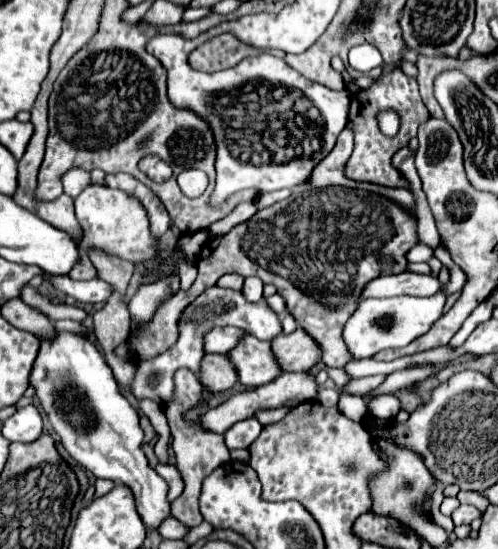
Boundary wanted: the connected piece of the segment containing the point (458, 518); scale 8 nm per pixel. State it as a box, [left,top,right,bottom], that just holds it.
[451,504,481,526]

